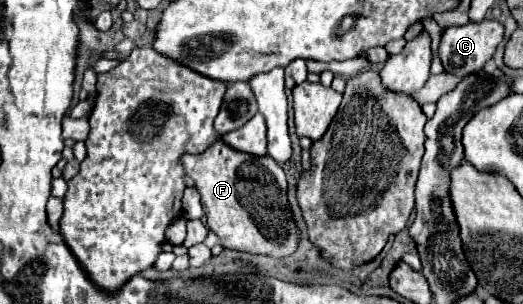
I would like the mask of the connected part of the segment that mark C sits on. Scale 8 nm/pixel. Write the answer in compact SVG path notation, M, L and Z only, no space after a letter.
M482 20L480 24L468 22L464 26L452 26L442 32L440 40L440 58L446 72L456 74L458 78L464 78L472 72L482 70L482 66L494 56L498 44L504 40L504 26L496 20Z

